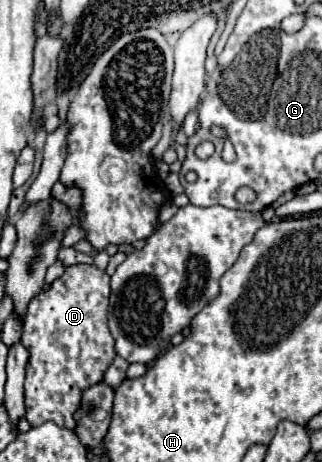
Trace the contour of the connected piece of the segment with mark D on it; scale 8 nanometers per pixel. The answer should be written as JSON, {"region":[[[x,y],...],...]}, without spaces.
{"region":[[[71,265],[65,273],[31,299],[21,343],[29,351],[25,377],[25,419],[31,427],[53,421],[75,429],[75,411],[81,407],[85,387],[101,383],[109,363],[115,359],[115,341],[107,329],[109,275],[95,265]]]}

